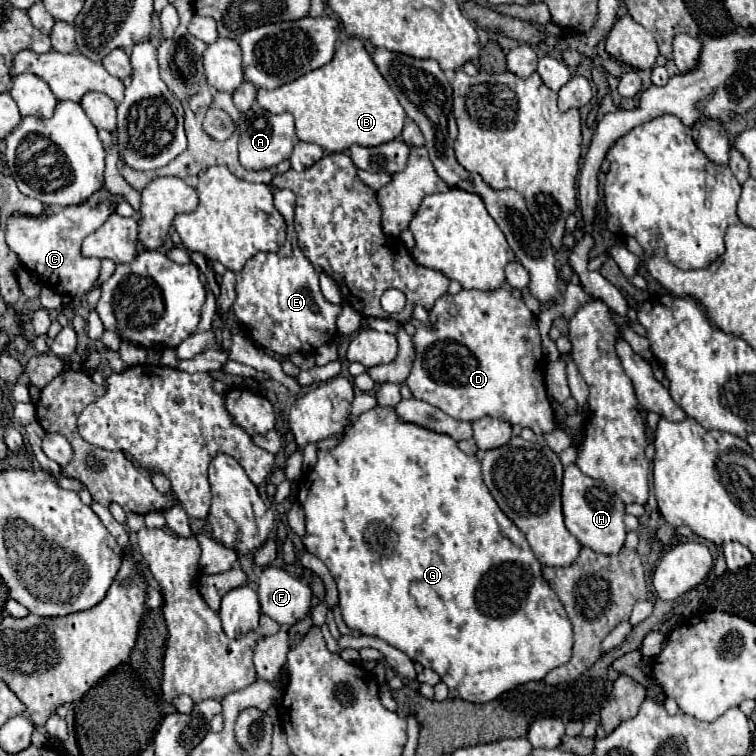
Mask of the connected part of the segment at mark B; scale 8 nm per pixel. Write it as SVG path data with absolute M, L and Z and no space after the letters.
M359 38L341 42L327 66L311 70L275 90L259 90L257 102L273 114L291 112L295 116L297 138L319 144L329 152L343 152L351 144L379 146L391 142L401 136L405 124L405 110Z

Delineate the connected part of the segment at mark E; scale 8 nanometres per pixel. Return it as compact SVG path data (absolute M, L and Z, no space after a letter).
M275 188L273 198L275 208L287 222L287 240L277 252L257 252L247 260L243 270L237 272L237 300L231 310L245 324L249 338L261 348L281 356L291 356L295 352L313 354L319 346L335 340L335 318L341 306L323 298L319 290L319 272L297 246L297 234L293 230L295 194L287 188Z

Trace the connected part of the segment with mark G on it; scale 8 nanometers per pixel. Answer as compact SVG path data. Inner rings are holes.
M375 406L369 412L363 412L357 420L349 420L335 448L319 452L317 464L303 478L297 502L305 512L305 550L325 562L325 566L333 574L339 588L339 606L345 624L353 630L359 630L361 634L385 640L389 646L405 652L413 662L421 662L425 668L435 670L449 686L451 696L467 702L491 702L519 684L543 680L549 670L565 664L571 658L573 628L561 600L543 580L541 564L533 556L523 533L503 514L487 486L483 484L477 458L461 452L457 442L453 442L453 438L449 438L447 434L433 434L433 430L413 426L413 422L401 422L397 414L393 414L391 406Z

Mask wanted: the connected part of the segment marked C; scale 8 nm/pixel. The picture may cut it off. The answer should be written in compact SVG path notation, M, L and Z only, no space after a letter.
M79 204L61 208L51 216L11 216L7 222L7 244L13 252L17 252L21 264L37 274L41 282L51 284L59 294L79 298L95 286L101 264L97 258L81 256L81 242L85 236L95 232L113 210L115 208L111 204L99 204L95 208Z

